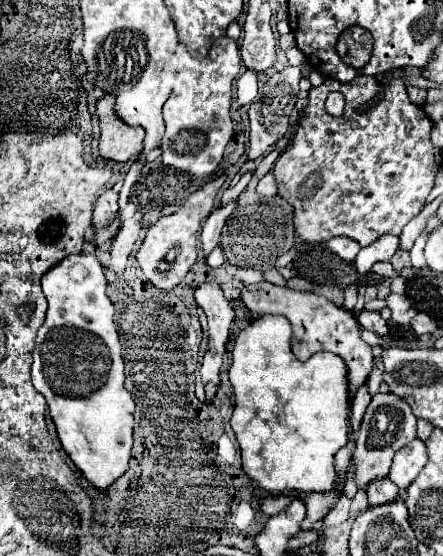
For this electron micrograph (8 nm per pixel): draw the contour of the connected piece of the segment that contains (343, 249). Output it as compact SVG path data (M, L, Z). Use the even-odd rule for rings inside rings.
M330 238L324 242L324 248L328 248L332 254L342 258L344 262L354 262L356 254L360 252L360 244L350 238Z

